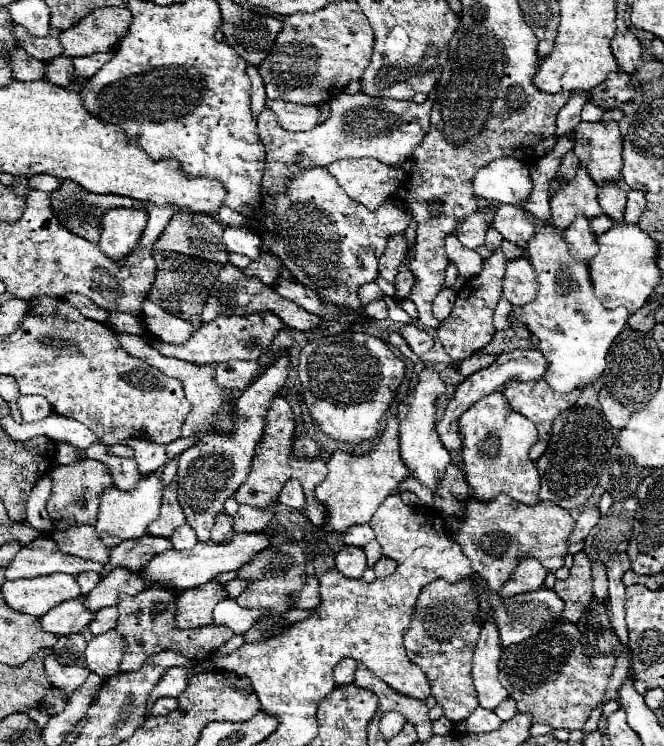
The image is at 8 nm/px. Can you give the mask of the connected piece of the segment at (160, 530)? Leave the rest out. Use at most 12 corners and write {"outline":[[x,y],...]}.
{"outline":[[177,485],[163,491],[159,517],[147,533],[171,537],[185,525],[183,509],[177,501]]}

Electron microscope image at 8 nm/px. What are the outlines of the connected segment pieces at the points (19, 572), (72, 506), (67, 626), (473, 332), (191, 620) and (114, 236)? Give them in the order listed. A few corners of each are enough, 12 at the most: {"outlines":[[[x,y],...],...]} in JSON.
{"outlines":[[[39,535],[5,569],[5,577],[101,573],[99,561],[67,555]],[[95,459],[57,465],[47,513],[57,529],[95,525],[111,471]],[[83,599],[49,609],[39,625],[55,637],[81,633],[93,619]],[[501,249],[459,289],[437,329],[453,359],[495,335],[507,261]],[[209,581],[177,597],[175,625],[211,625],[213,607],[223,601],[221,585]],[[145,209],[105,213],[101,251],[123,261],[147,225]]]}

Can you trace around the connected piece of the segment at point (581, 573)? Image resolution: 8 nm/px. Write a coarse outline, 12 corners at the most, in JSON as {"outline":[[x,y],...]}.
{"outline":[[579,559],[555,589],[563,617],[577,621],[593,601],[591,561]]}

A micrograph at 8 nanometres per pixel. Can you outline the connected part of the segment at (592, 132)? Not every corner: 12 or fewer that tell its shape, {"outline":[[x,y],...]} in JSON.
{"outline":[[581,121],[573,149],[597,185],[623,169],[615,121]]}

